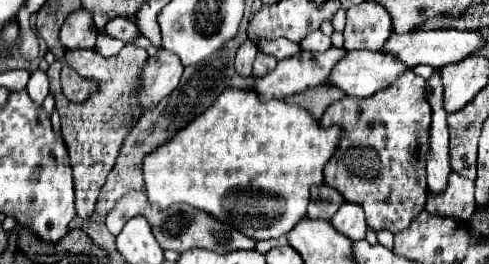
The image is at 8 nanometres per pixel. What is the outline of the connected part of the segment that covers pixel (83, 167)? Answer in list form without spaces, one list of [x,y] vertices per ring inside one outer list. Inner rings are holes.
[[[132,44],[122,48],[122,56],[66,56],[66,62],[80,70],[80,76],[94,78],[100,82],[100,90],[94,92],[86,102],[76,104],[62,96],[60,90],[60,62],[56,60],[48,68],[50,78],[50,94],[56,100],[56,112],[62,120],[62,136],[70,154],[74,192],[76,192],[76,214],[80,218],[88,218],[94,212],[94,204],[100,188],[108,172],[112,170],[116,156],[122,148],[124,138],[130,134],[134,124],[140,118],[140,112],[132,108],[132,96],[136,96],[136,76],[140,76],[140,68],[144,68],[144,60],[148,60],[148,52],[144,48],[134,48]]]

